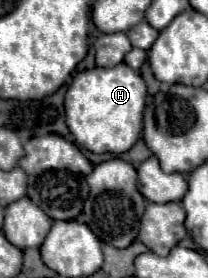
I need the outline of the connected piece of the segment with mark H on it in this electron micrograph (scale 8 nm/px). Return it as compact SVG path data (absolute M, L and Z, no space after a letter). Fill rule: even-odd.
M120 63L116 67L94 67L78 73L66 91L64 109L66 125L74 137L74 143L92 153L124 153L142 133L146 83L144 79Z

